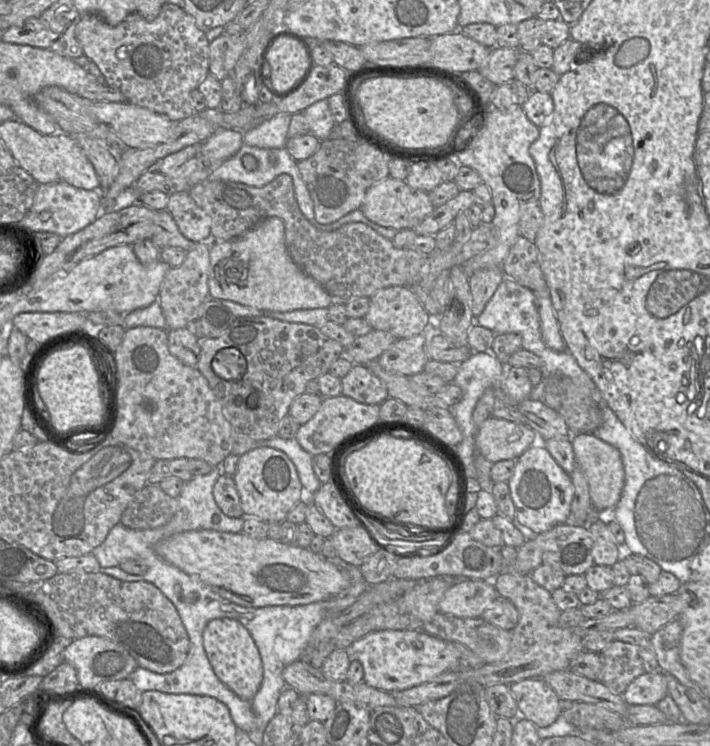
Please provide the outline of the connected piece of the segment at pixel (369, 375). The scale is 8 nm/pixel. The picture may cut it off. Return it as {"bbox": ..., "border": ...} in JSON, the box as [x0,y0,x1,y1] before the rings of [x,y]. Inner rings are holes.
{"bbox":[341,364,389,405],"border":[[[354,364],[341,384],[341,394],[360,403],[380,405],[389,397],[383,381],[364,364]]]}

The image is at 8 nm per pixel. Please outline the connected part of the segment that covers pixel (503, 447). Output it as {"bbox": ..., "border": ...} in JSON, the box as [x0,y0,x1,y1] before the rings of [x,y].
{"bbox":[475,417,539,464],"border":[[[488,417],[475,434],[475,449],[489,463],[494,464],[503,460],[518,459],[529,447],[539,442],[539,438],[531,428],[522,423]]]}

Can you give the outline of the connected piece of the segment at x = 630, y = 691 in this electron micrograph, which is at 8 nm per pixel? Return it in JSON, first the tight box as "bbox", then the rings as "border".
{"bbox":[622,673,668,705],"border":[[[644,673],[635,678],[622,697],[628,705],[656,705],[668,694],[666,673]]]}

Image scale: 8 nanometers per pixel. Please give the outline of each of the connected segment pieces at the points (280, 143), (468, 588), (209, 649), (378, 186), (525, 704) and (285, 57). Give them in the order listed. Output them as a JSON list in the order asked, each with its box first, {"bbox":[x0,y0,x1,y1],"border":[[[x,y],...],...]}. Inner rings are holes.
[{"bbox":[243,113,291,149],"border":[[[277,113],[259,125],[243,131],[243,144],[271,149],[285,147],[291,116],[289,113]]]},{"bbox":[438,579,497,618],"border":[[[460,579],[451,582],[438,611],[459,618],[479,618],[497,597],[492,581]]]},{"bbox":[203,619,263,701],"border":[[[213,619],[203,631],[203,646],[216,676],[237,696],[252,701],[263,679],[263,666],[247,629],[235,619]]]},{"bbox":[360,176,435,230],"border":[[[388,176],[367,189],[360,209],[369,220],[380,226],[395,228],[396,230],[413,229],[435,208],[428,193],[411,188],[405,180]]]},{"bbox":[509,678,562,728],"border":[[[542,678],[524,679],[509,686],[520,716],[532,721],[538,728],[552,725],[560,716],[562,701]]]},{"bbox":[266,37,307,92],"border":[[[289,37],[278,38],[266,54],[270,68],[270,81],[275,91],[281,92],[293,86],[307,67],[304,47]]]}]

